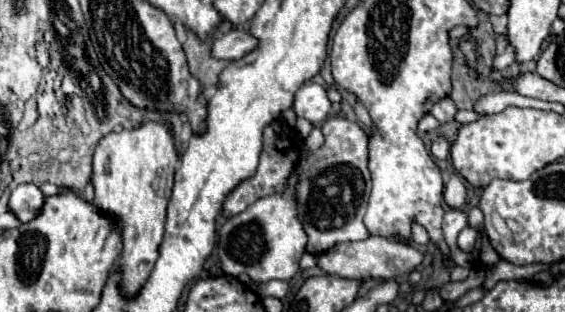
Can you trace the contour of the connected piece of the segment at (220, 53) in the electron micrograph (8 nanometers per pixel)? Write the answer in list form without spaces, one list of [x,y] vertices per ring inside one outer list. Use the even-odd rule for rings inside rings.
[[[233,29],[213,41],[211,55],[217,59],[241,59],[243,55],[251,53],[257,45],[259,41],[249,31]]]

